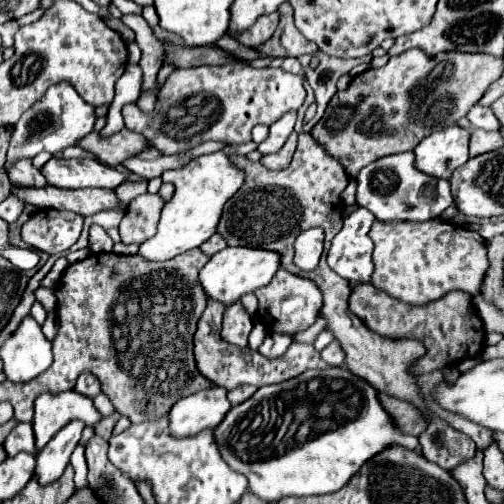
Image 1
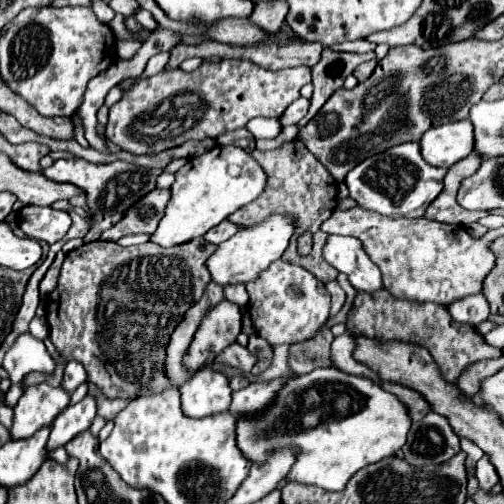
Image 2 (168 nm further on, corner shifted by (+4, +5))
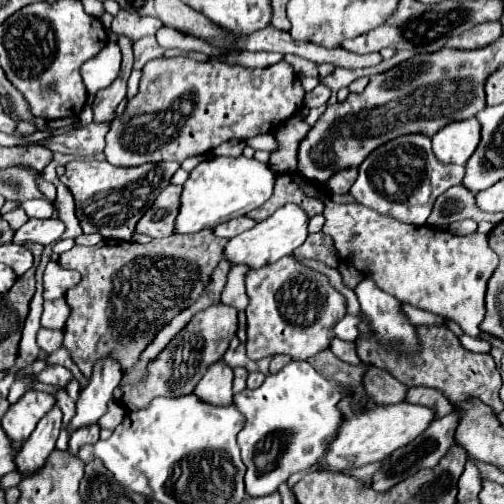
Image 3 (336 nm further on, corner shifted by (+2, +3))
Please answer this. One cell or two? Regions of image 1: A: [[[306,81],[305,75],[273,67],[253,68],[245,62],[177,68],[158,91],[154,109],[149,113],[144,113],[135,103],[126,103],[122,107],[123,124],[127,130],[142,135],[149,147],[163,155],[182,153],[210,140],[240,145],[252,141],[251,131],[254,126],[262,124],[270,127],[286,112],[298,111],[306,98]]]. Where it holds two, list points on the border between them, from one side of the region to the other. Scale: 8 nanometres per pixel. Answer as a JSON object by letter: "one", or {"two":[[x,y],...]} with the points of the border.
{"A":"one"}

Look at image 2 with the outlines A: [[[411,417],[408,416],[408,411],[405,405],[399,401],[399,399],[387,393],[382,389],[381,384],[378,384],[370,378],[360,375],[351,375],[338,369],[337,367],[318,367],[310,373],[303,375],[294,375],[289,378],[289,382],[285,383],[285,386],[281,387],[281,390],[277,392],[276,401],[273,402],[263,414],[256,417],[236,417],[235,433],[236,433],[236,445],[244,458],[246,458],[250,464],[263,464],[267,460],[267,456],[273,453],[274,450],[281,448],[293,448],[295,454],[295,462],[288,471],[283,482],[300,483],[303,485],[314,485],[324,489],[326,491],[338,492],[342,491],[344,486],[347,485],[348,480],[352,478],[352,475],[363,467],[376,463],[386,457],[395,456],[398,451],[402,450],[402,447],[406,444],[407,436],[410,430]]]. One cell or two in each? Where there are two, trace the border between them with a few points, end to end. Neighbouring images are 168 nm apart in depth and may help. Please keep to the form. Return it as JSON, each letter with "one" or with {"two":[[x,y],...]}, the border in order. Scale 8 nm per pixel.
{"A":"one"}

